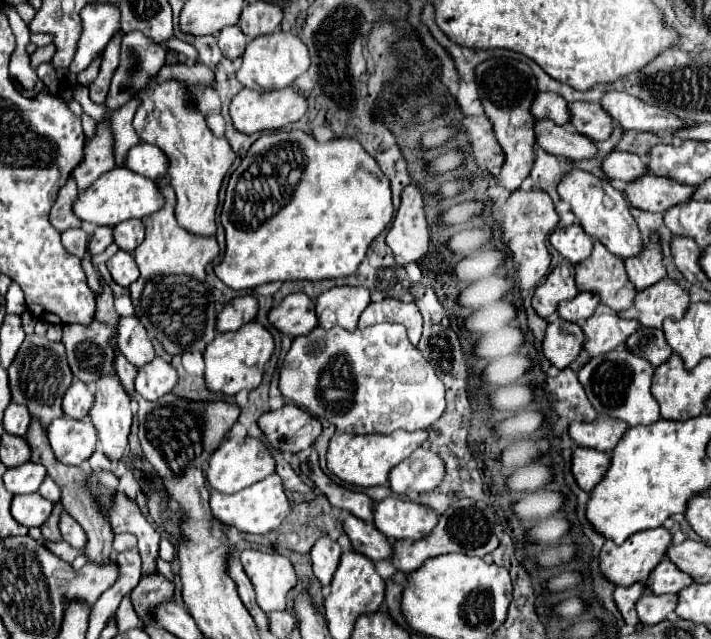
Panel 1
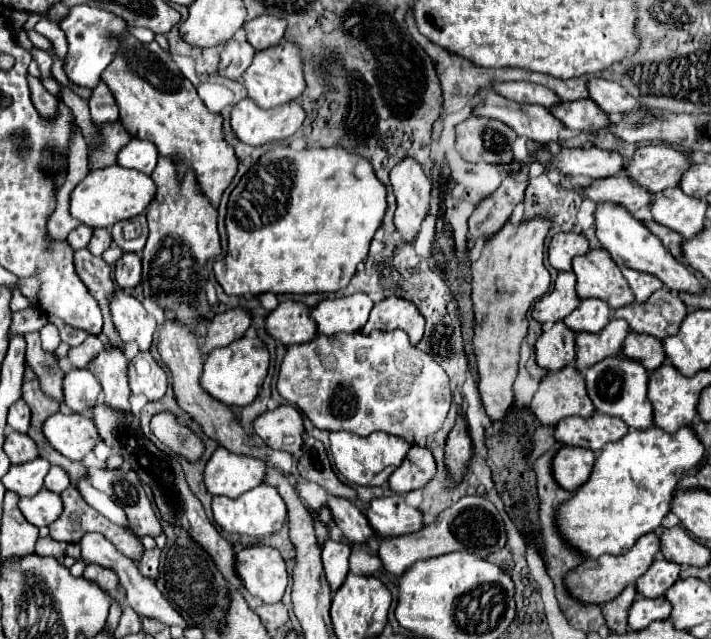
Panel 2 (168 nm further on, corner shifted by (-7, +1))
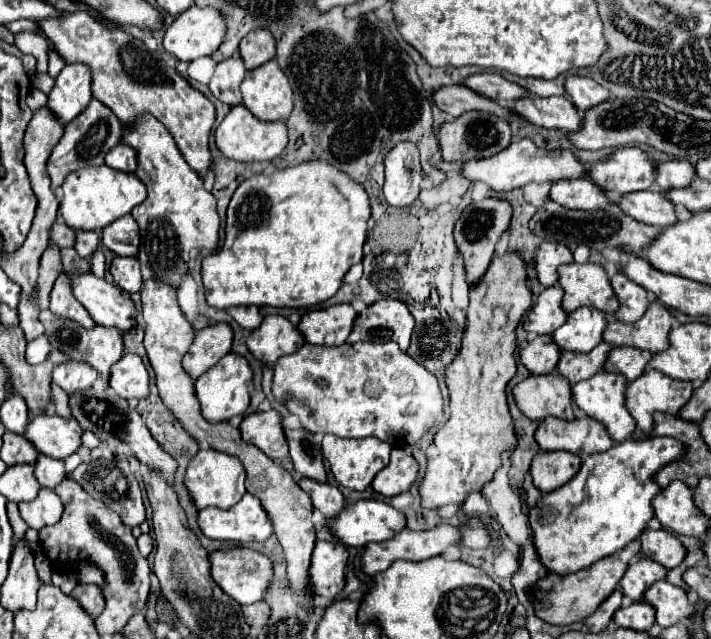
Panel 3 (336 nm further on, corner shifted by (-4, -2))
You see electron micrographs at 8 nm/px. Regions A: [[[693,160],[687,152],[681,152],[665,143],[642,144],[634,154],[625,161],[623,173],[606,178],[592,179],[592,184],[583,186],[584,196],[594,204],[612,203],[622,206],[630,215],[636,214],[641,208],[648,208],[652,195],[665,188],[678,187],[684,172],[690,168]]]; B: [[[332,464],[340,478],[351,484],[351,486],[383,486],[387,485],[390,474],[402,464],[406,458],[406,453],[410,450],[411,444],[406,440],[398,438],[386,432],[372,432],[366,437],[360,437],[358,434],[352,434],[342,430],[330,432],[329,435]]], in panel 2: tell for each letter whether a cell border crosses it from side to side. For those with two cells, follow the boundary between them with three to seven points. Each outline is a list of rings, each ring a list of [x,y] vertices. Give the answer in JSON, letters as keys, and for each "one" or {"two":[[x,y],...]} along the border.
{"A":{"two":[[623,173],[636,184],[651,195]]},"B":"one"}

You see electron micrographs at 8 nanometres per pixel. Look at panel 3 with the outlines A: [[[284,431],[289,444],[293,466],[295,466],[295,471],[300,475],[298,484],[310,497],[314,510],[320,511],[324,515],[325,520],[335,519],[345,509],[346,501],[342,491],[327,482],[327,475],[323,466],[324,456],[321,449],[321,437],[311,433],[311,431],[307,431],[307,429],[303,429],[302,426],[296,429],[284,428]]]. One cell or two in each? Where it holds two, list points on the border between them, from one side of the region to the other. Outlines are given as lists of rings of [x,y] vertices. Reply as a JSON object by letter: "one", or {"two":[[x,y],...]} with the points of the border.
{"A":{"two":[[300,478],[306,477],[318,482],[327,483]]}}

